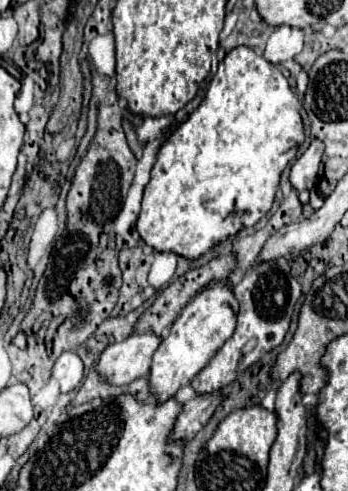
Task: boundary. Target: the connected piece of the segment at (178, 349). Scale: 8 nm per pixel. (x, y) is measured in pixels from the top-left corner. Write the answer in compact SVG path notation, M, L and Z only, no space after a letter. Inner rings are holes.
M217 281L213 287L205 287L197 293L179 313L169 333L163 337L155 351L151 365L151 391L157 403L173 397L181 385L187 385L215 355L215 351L233 335L237 323L237 299L229 281Z

